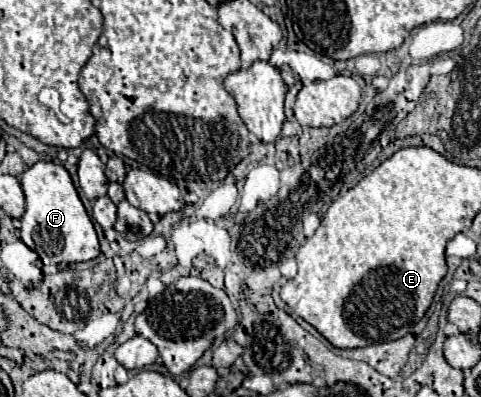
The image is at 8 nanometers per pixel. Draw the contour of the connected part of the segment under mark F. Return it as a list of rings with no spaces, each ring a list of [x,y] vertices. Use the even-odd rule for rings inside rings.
[[[38,161],[20,175],[20,183],[26,195],[26,211],[20,219],[20,239],[40,255],[44,265],[90,261],[100,255],[94,225],[68,171],[60,163]]]

